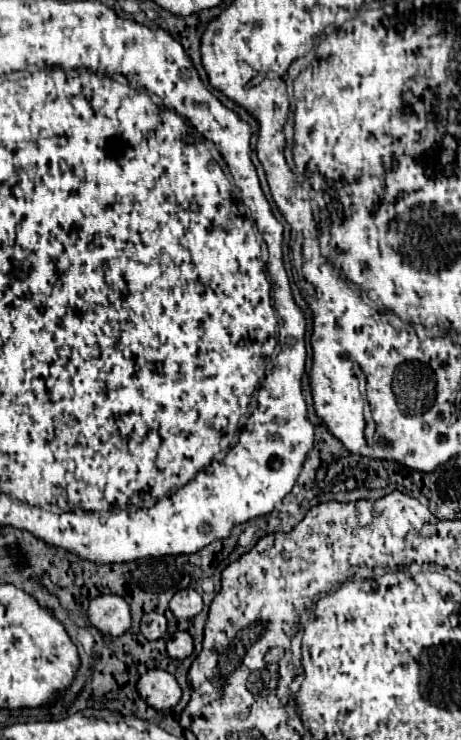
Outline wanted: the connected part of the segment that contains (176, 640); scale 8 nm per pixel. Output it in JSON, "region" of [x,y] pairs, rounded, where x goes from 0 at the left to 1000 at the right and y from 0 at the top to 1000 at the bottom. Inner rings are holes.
{"region":[[[382,854],[369,865],[364,865],[364,884],[373,889],[399,892],[421,881],[421,865],[408,854]]]}

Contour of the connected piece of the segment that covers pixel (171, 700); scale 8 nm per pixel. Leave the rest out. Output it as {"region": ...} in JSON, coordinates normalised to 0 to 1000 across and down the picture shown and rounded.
{"region":[[[321,905],[299,919],[299,935],[308,946],[317,946],[317,951],[325,951],[338,959],[373,957],[395,943],[390,924],[360,905]]]}

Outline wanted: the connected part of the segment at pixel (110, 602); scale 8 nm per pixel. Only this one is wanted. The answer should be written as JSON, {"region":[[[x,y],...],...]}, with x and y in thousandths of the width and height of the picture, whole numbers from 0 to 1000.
{"region":[[[252,803],[204,808],[191,822],[191,835],[217,854],[239,859],[265,859],[286,843],[282,816]]]}

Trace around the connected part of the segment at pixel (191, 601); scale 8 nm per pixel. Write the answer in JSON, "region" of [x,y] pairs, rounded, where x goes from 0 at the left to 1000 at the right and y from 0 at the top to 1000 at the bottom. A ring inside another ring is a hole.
{"region":[[[416,795],[390,797],[369,811],[369,824],[377,827],[382,835],[416,838],[438,824],[438,805],[425,797],[416,797]]]}

